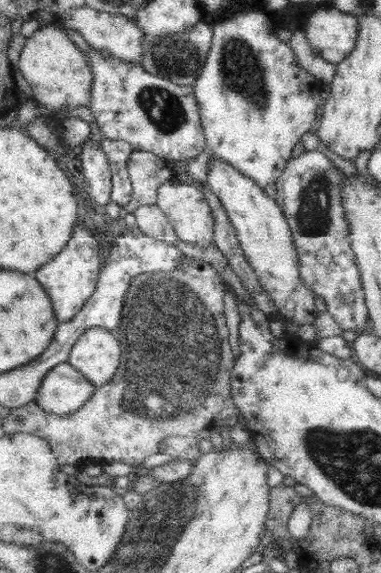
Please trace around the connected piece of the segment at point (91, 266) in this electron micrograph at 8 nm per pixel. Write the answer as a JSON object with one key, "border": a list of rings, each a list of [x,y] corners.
{"border":[[[82,223],[82,225],[77,225],[74,236],[68,243],[67,248],[58,256],[55,256],[47,265],[44,265],[34,276],[40,280],[48,294],[51,294],[54,299],[59,321],[69,323],[79,316],[87,302],[98,290],[103,268],[100,241]]]}

